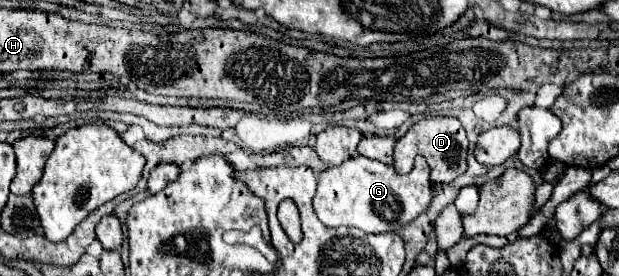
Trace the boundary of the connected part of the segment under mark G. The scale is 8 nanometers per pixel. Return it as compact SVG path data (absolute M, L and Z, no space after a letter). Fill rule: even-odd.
M356 155L346 165L330 167L318 177L314 211L326 227L358 227L364 233L398 231L424 213L432 201L434 185L430 181L430 165L418 157L408 175L398 175L394 167L374 159Z

